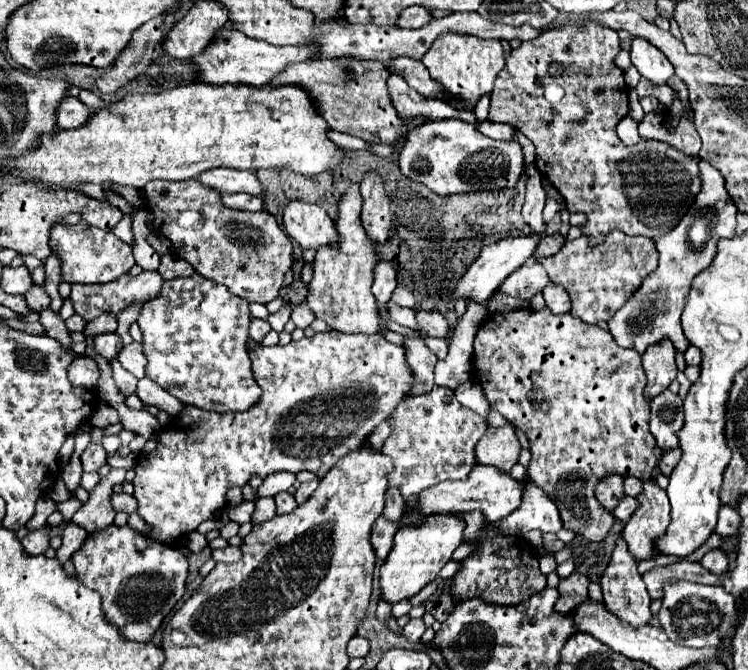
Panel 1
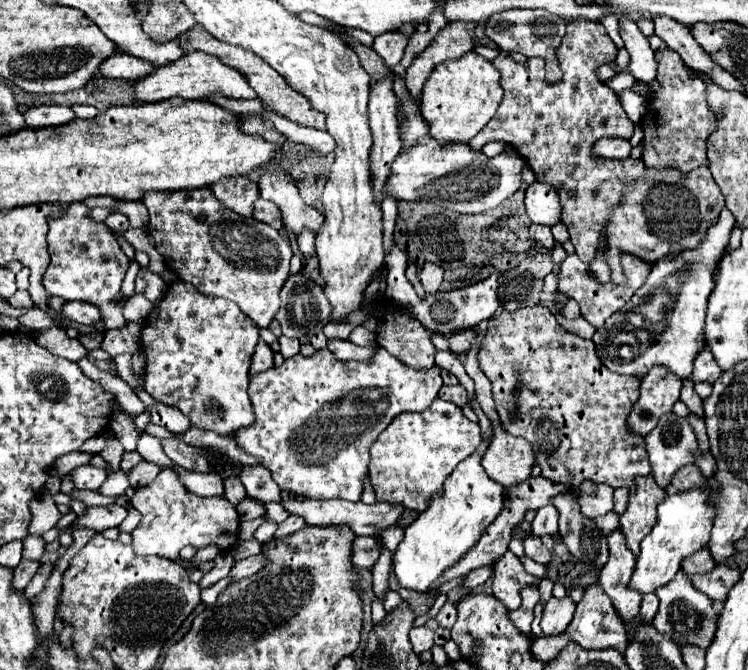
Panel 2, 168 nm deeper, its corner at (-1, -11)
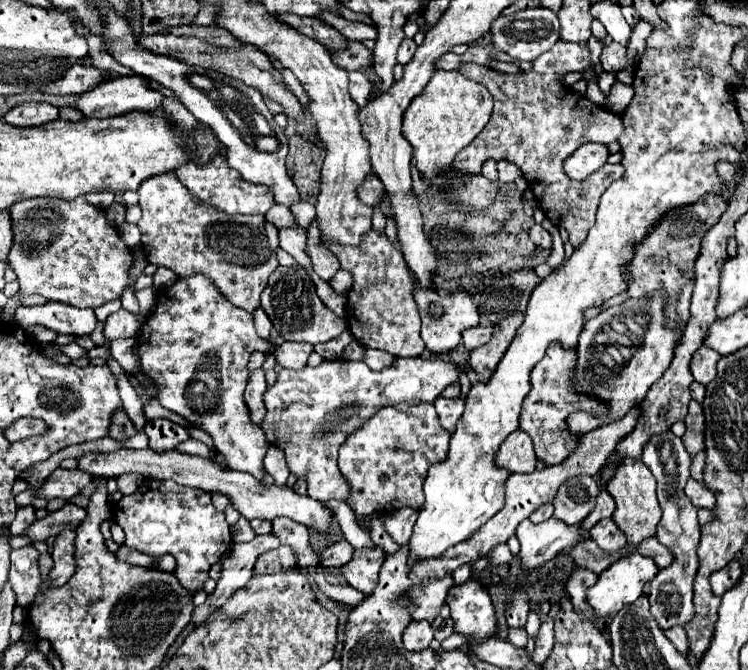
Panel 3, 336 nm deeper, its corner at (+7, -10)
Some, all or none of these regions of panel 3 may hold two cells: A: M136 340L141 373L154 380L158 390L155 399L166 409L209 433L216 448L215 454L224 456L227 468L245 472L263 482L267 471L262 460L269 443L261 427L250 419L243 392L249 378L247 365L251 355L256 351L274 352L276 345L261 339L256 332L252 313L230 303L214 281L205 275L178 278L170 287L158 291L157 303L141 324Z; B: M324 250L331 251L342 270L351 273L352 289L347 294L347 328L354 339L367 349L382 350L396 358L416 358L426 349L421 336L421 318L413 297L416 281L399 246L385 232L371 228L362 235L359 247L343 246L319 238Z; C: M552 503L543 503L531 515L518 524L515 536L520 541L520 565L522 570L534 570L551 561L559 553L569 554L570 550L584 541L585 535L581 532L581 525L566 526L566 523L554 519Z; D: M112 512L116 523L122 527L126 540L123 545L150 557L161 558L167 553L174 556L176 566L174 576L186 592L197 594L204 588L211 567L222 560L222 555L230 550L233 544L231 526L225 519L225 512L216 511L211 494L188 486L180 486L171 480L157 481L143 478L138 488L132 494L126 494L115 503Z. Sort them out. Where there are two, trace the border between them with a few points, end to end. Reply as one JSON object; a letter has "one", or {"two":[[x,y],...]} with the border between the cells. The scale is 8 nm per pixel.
{"A":"one","B":"one","C":{"two":[[552,516],[541,522],[534,522],[526,518]]},"D":"one"}

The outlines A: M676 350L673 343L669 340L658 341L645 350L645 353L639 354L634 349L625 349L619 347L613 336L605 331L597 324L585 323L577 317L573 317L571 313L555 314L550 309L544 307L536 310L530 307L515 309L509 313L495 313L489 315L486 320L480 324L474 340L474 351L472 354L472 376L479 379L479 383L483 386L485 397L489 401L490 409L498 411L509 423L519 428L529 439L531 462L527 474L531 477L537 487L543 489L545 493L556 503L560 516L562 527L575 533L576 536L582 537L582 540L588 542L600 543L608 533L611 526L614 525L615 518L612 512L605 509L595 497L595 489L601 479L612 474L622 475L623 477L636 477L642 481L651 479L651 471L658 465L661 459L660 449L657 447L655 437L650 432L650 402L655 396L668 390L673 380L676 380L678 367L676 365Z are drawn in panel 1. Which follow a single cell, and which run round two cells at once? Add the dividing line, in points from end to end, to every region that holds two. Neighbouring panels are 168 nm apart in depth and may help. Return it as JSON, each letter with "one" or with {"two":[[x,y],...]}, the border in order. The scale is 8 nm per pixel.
{"A":{"two":[[642,354],[641,366],[646,377],[643,396],[649,402]]}}

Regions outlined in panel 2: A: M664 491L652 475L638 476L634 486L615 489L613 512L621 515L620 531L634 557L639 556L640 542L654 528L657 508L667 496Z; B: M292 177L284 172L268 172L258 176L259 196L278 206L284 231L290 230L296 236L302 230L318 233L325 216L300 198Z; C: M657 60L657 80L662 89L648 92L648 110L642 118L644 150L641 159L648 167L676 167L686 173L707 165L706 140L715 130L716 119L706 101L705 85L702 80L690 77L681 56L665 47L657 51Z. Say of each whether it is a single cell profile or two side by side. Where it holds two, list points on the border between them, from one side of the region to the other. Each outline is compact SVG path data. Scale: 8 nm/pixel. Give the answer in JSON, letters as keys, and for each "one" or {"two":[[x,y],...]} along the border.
{"A":{"two":[[630,487],[627,505],[621,515]]},"B":"one","C":"one"}

